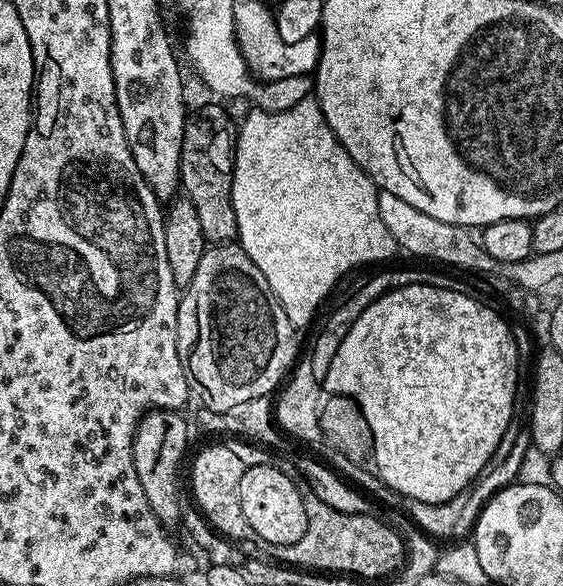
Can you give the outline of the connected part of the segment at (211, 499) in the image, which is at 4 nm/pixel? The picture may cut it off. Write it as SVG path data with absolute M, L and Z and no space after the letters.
M229 445L206 447L194 459L194 468L190 471L190 483L194 486L194 499L200 510L206 514L211 528L227 540L255 538L252 525L244 518L244 509L240 509L240 477L244 477L247 464L232 453Z

